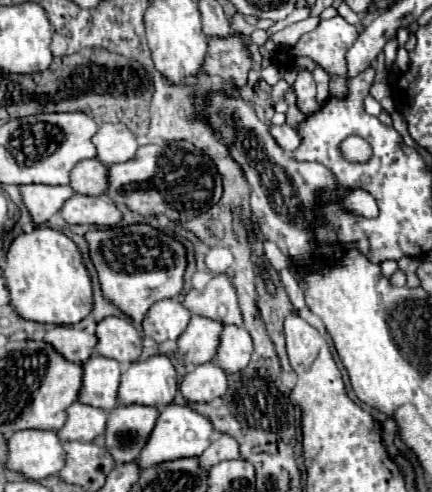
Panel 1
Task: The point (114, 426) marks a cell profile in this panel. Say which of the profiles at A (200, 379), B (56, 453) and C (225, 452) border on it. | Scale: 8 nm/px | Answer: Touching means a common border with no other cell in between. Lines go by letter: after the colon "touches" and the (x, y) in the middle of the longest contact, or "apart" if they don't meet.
A: apart
B: apart
C: apart

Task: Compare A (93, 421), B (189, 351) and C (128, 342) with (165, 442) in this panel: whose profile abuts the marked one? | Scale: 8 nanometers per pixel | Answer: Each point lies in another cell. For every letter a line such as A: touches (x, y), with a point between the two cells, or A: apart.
A: apart
B: apart
C: apart

